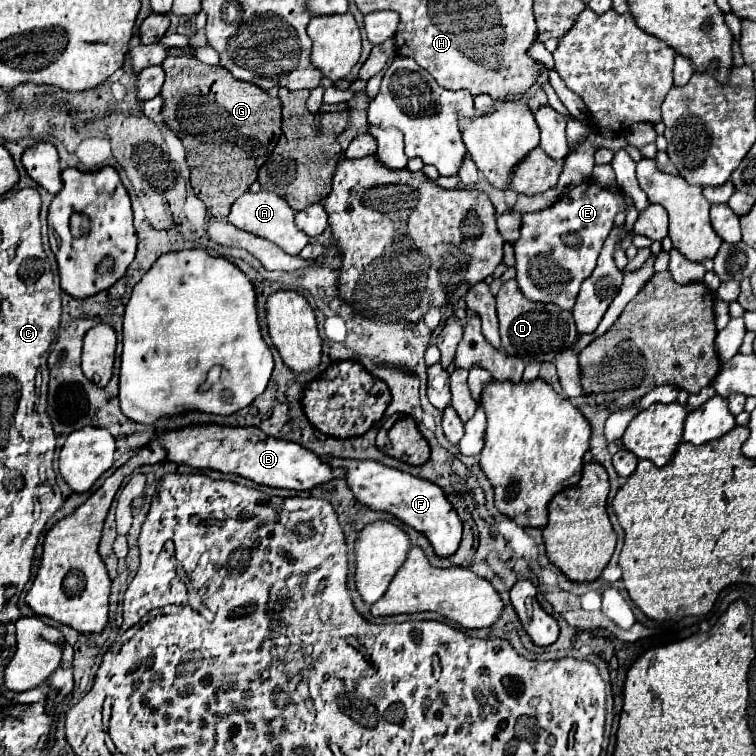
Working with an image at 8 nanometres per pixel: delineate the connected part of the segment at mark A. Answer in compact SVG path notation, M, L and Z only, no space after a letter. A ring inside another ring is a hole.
M260 189L258 193L246 191L244 195L240 195L234 201L234 205L230 209L230 215L226 219L228 219L228 223L232 223L234 227L238 227L242 231L254 233L258 237L264 237L264 239L276 243L282 251L286 251L290 255L298 255L308 245L308 235L302 233L294 225L294 209L282 197L278 197L276 193L268 193L264 189Z

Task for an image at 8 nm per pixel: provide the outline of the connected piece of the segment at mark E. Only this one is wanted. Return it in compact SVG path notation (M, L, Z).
M586 181L574 187L566 197L560 197L554 205L536 213L524 213L520 237L514 241L520 291L530 301L556 303L560 309L570 311L576 303L580 283L594 271L600 249L614 227L614 217L622 209L622 197L616 197L594 181Z

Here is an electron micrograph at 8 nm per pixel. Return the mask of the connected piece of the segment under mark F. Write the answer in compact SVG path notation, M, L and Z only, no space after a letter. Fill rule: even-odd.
M330 459L330 463L338 465L346 471L346 483L362 505L366 505L374 511L388 511L402 523L424 533L430 539L434 551L442 557L446 557L458 549L460 537L462 537L462 521L458 519L456 511L446 501L446 497L438 485L434 485L432 481L422 481L420 477L414 477L410 473L402 473L398 469L386 467L372 459L366 459L366 461Z

